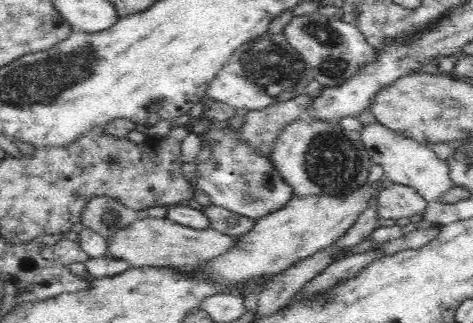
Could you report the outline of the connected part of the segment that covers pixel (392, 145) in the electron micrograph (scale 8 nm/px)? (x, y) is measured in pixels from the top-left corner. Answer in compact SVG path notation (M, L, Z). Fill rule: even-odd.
M377 121L363 125L359 133L371 161L379 164L385 171L383 178L394 184L411 187L428 203L441 202L442 198L456 187L450 177L449 162L439 159L430 146L403 137Z

